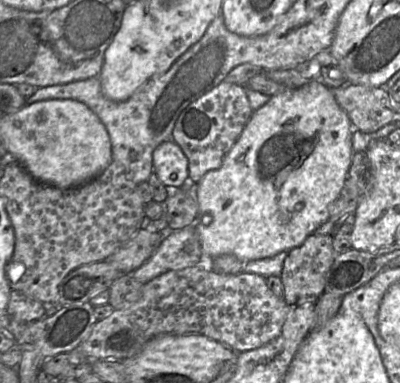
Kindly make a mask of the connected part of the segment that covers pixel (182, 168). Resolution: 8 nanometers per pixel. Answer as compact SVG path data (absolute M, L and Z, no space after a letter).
M173 140L162 142L153 151L153 173L166 187L181 187L189 178L188 158Z

